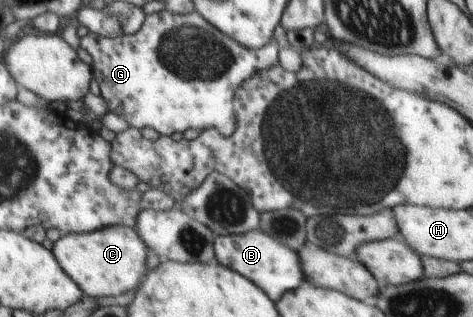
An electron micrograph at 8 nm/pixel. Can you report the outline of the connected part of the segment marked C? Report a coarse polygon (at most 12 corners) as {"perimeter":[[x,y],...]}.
{"perimeter":[[137,231],[60,236],[50,253],[84,296],[119,296],[145,271]]}

